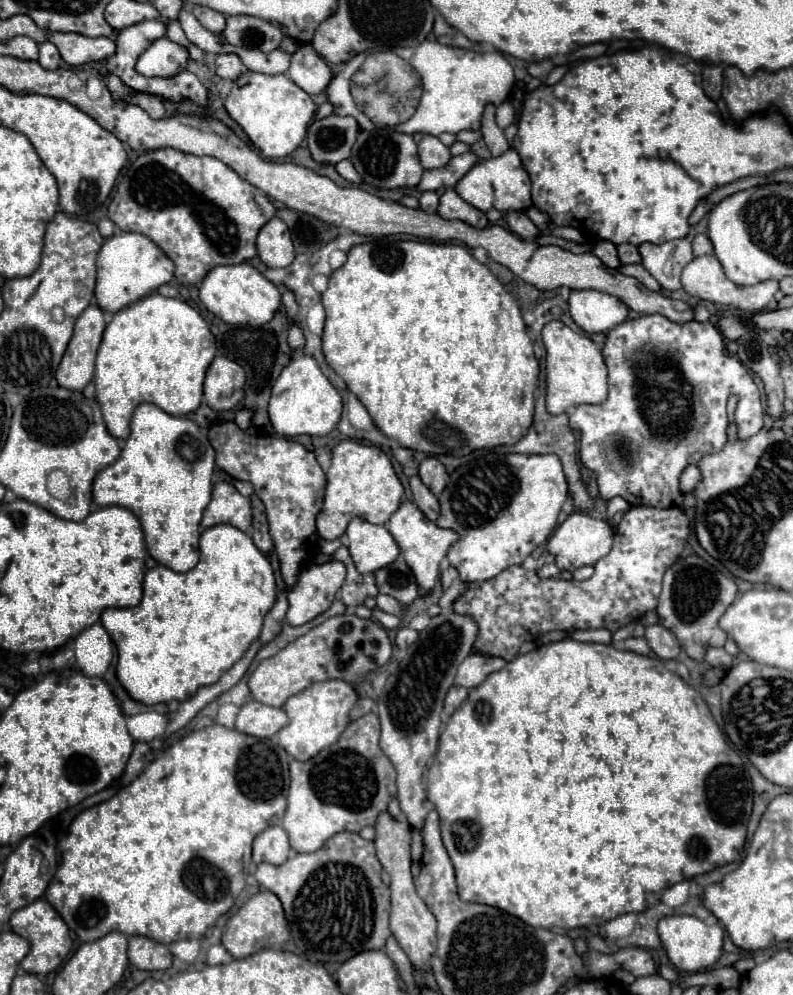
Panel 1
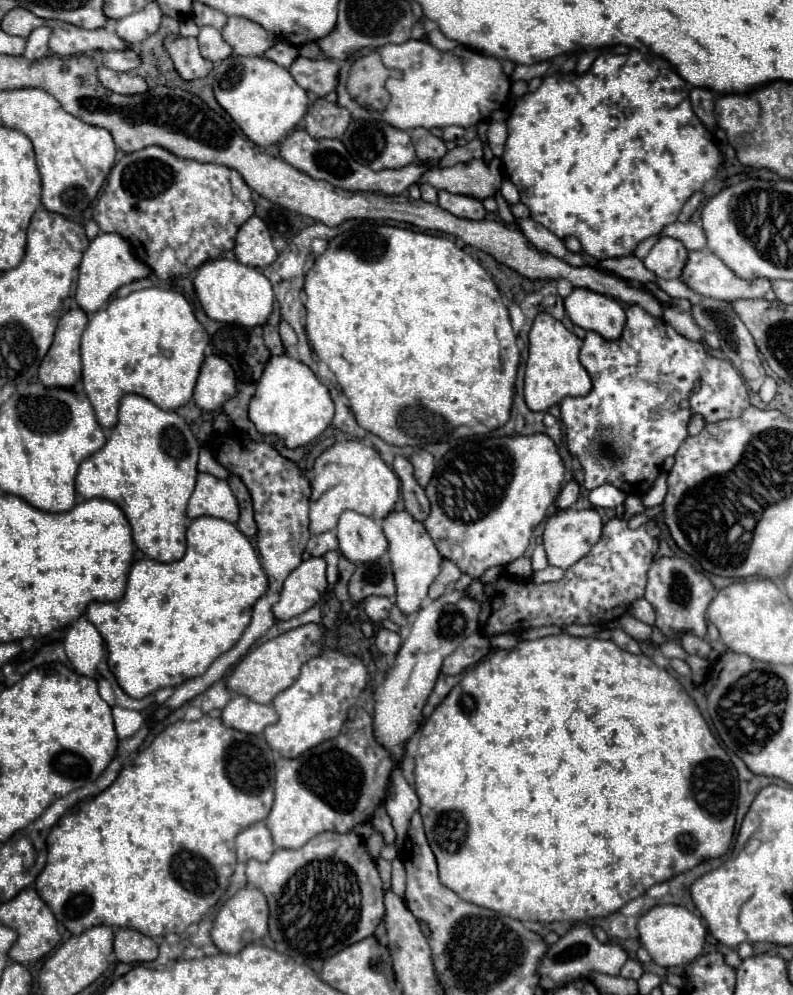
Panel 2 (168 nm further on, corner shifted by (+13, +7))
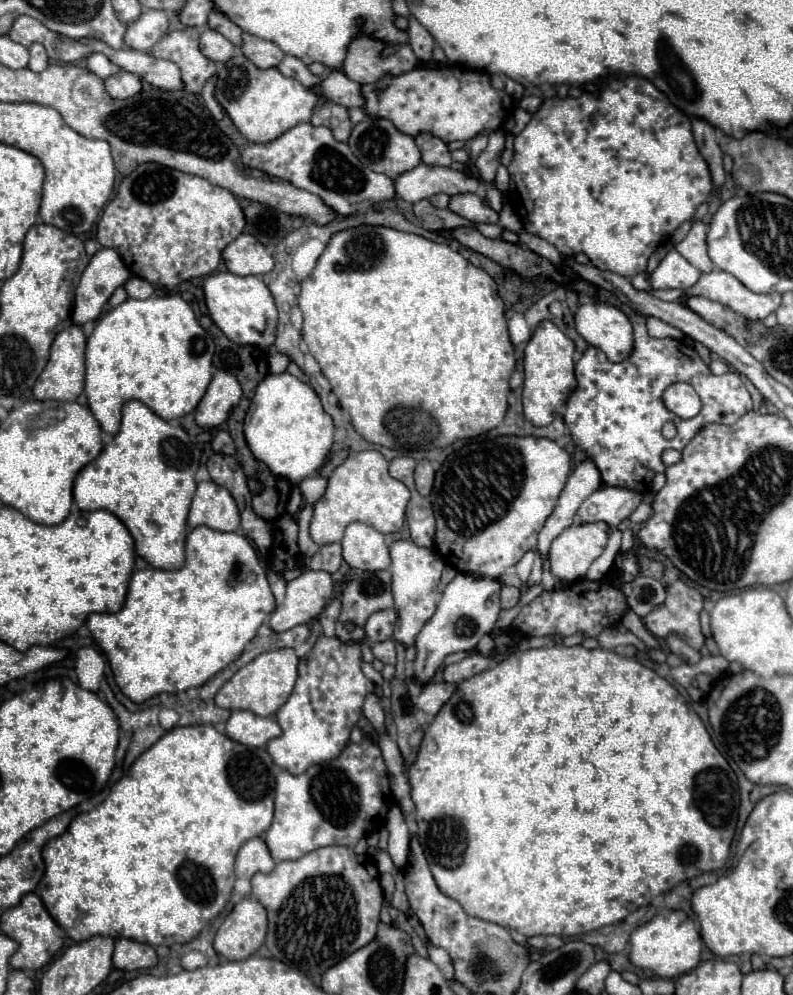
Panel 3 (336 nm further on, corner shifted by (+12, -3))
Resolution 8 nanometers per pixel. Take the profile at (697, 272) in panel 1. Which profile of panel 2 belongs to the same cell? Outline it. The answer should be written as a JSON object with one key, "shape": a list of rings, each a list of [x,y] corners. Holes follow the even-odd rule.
{"shape":[[[696,250],[690,252],[688,262],[682,270],[682,280],[688,284],[688,288],[692,288],[694,292],[708,296],[708,298],[718,298],[718,300],[740,300],[740,298],[748,298],[748,300],[758,300],[764,298],[764,294],[770,290],[770,280],[766,278],[756,278],[756,280],[742,280],[738,278],[716,254],[708,252],[708,250]]]}

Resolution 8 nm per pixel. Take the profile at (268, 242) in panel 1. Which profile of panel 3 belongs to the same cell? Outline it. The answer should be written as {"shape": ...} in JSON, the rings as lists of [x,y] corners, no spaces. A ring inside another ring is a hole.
{"shape":[[[241,234],[223,250],[227,270],[237,276],[257,276],[273,270],[273,256],[251,234]]]}

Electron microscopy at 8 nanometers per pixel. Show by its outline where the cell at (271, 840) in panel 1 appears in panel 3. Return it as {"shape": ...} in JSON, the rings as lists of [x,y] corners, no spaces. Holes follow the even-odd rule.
{"shape":[[[251,838],[239,848],[235,860],[235,876],[251,878],[257,872],[267,874],[273,868],[275,868],[275,860],[271,858],[263,838]]]}

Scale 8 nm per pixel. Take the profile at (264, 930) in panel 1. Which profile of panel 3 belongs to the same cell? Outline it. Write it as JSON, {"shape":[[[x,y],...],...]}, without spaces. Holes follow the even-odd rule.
{"shape":[[[243,898],[233,906],[215,934],[215,952],[227,960],[245,960],[265,942],[267,912],[255,898]]]}

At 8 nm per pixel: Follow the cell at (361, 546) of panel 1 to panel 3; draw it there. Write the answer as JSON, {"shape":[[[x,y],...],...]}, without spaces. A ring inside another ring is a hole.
{"shape":[[[353,522],[347,526],[345,536],[341,540],[343,546],[343,560],[357,570],[387,570],[389,560],[389,548],[385,544],[385,538],[375,528]]]}

